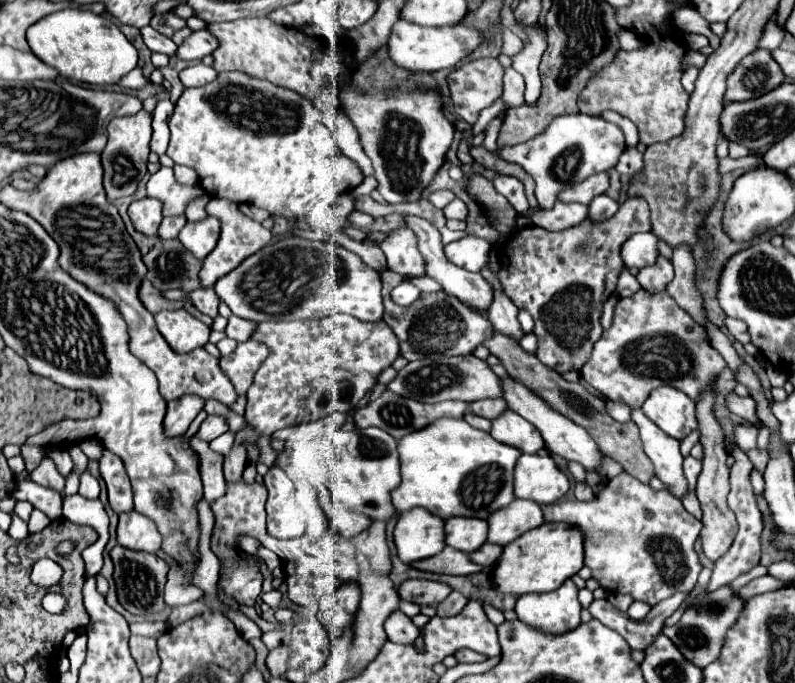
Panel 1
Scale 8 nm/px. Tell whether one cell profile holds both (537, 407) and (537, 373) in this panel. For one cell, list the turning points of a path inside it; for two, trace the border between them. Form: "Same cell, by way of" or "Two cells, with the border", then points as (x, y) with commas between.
Two cells, with the border (510, 376), (524, 382), (524, 385), (527, 385), (536, 395), (542, 397), (552, 409), (584, 427), (594, 438), (600, 451), (603, 453)

